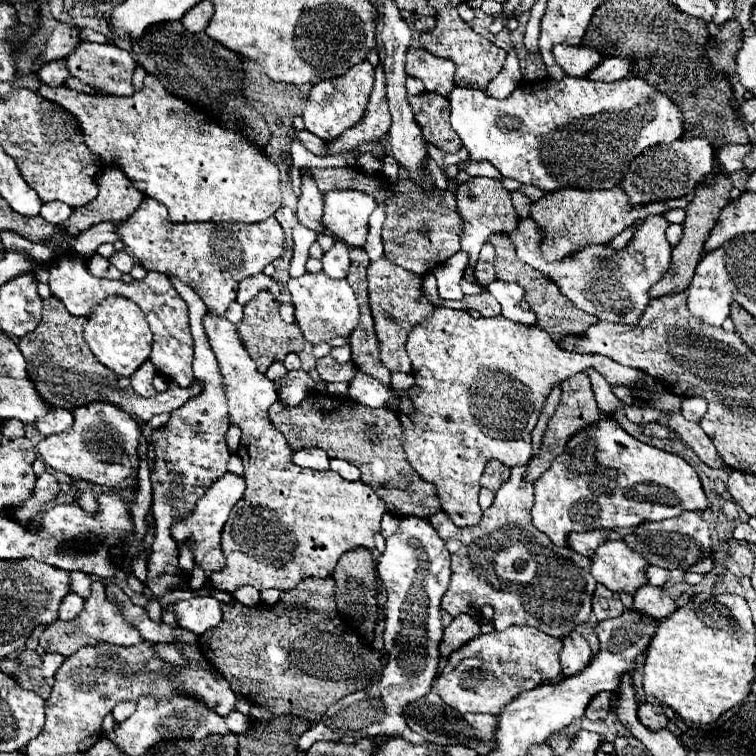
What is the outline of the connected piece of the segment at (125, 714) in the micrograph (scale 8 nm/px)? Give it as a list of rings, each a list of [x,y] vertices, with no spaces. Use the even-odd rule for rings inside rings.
[[[126,701],[126,703],[120,703],[118,707],[114,707],[112,715],[114,715],[114,721],[116,723],[122,723],[124,719],[128,719],[136,709],[136,701]]]

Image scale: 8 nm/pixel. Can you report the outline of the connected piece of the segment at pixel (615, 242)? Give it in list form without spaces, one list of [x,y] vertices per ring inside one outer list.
[[[630,225],[630,227],[626,227],[620,235],[616,235],[610,243],[612,243],[612,247],[614,249],[622,249],[630,239],[632,239],[632,235],[634,235],[634,231],[636,231],[636,225]]]

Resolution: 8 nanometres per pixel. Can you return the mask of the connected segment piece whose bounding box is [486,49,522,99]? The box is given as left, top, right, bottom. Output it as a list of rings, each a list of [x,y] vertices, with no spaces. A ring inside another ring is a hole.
[[[512,49],[512,51],[508,51],[504,71],[500,71],[496,75],[496,79],[492,79],[492,83],[486,87],[486,95],[494,97],[494,99],[504,99],[518,87],[520,81],[522,81],[522,71],[520,71],[520,63],[518,63],[518,53],[516,53],[516,49]]]

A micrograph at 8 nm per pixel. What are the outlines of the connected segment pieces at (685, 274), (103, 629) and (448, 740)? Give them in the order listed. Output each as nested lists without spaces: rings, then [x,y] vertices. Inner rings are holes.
[[[716,171],[714,175],[710,175],[712,179],[702,179],[702,183],[696,187],[694,199],[688,203],[686,211],[686,221],[684,221],[684,235],[682,241],[672,249],[672,265],[666,271],[666,275],[652,285],[650,289],[650,297],[662,297],[662,295],[670,295],[676,291],[684,291],[690,285],[690,279],[694,275],[694,269],[698,265],[698,261],[704,255],[704,243],[712,231],[712,227],[716,225],[716,219],[720,215],[720,211],[730,203],[730,189],[732,189],[732,181],[728,177],[728,173],[724,171]]]
[[[102,581],[92,583],[92,595],[86,599],[82,613],[76,619],[72,619],[72,621],[56,619],[54,623],[50,623],[44,629],[44,633],[40,637],[40,647],[46,653],[60,653],[64,657],[66,657],[66,653],[76,653],[84,645],[98,645],[98,643],[110,643],[110,645],[142,643],[142,635],[138,633],[138,629],[122,617],[120,605],[106,597],[106,587]]]
[[[430,691],[430,695],[426,695],[426,723],[410,723],[410,729],[420,733],[430,743],[464,745],[464,747],[476,749],[482,755],[486,755],[486,751],[490,751],[490,735],[494,735],[494,727],[498,727],[496,715],[476,715],[476,713],[454,711],[434,691]]]

